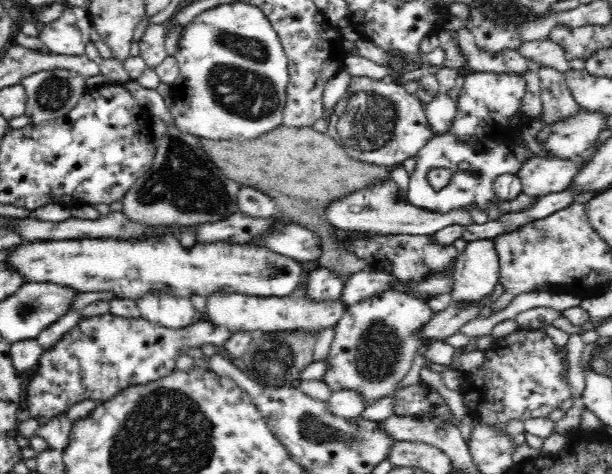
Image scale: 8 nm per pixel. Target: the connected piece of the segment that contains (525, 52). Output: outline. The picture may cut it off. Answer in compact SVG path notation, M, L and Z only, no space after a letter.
M550 38L543 41L522 43L517 50L523 57L545 67L551 67L560 72L566 72L570 69L565 50Z

